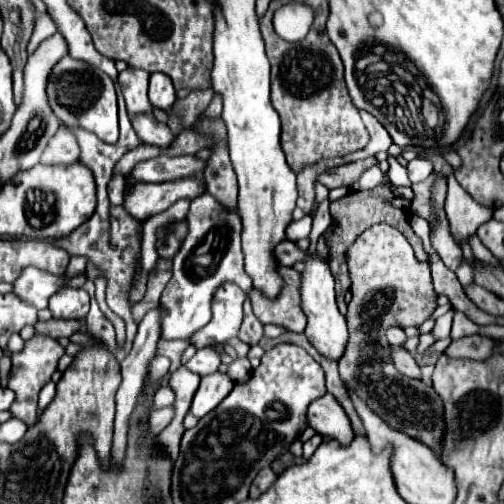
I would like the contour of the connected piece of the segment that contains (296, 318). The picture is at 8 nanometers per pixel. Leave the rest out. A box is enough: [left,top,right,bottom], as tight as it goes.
[247,267,307,333]

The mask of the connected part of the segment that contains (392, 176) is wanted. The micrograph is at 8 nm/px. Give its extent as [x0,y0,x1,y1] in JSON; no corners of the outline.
[387,156,411,187]

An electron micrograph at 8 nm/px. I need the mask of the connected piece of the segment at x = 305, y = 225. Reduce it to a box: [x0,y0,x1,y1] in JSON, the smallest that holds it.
[287,215,311,241]

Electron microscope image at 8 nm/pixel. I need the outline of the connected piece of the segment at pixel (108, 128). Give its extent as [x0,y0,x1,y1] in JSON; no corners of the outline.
[47,55,119,143]

